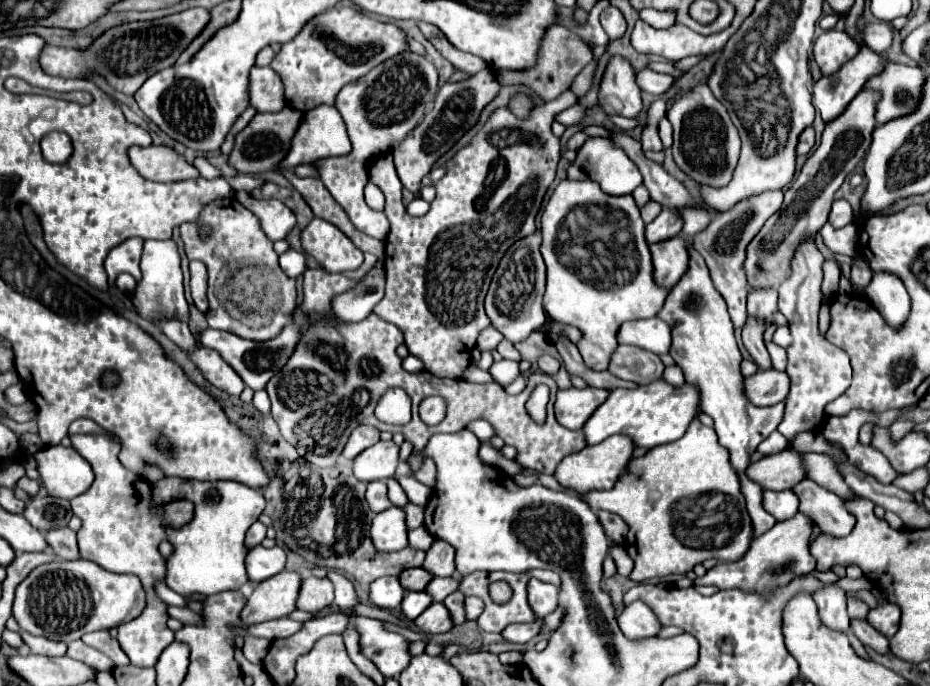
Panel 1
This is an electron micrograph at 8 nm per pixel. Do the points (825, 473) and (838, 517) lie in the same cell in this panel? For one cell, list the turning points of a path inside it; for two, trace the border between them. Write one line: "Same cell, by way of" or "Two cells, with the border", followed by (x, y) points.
Two cells, with the border (805, 478), (815, 481), (818, 485), (825, 487), (828, 491), (839, 495), (845, 500)

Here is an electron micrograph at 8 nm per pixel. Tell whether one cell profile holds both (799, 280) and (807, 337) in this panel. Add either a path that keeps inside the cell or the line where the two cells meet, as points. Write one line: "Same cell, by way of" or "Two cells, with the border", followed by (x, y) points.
Same cell, by way of (789, 293), (793, 319)

